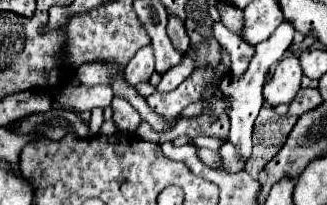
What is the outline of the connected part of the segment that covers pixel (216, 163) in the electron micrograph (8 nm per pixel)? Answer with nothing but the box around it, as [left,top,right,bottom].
[198,149,222,169]

